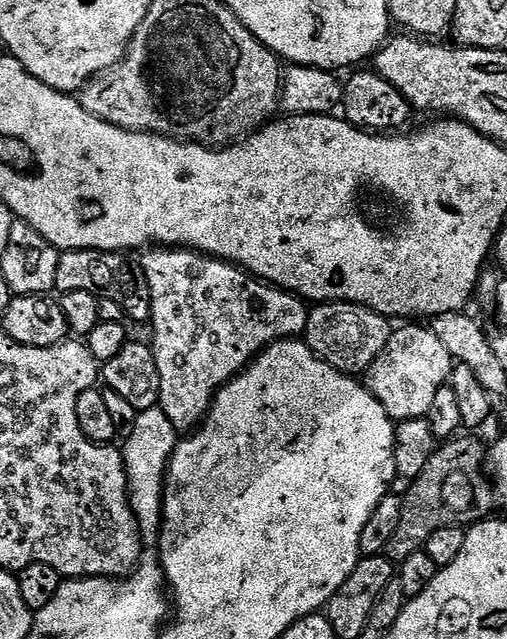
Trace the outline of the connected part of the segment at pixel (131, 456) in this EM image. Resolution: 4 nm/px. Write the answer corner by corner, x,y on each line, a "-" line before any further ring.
160,405
142,409
135,424
128,431
129,439
123,445
125,468
129,472
129,502
146,539
156,539
161,532
161,512
165,505
165,476
169,472
169,458
179,441
179,431
171,424

